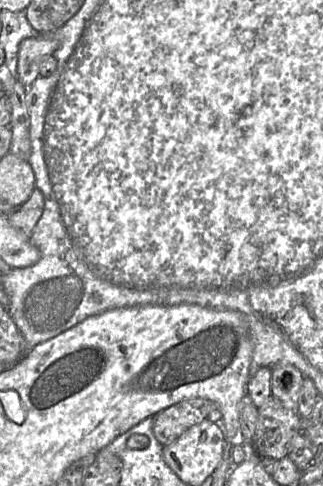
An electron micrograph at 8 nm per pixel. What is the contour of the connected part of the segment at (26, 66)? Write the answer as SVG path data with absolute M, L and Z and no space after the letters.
M50 36L26 38L20 44L16 79L25 87L30 87L39 74L43 57L51 56L58 48L58 41Z

